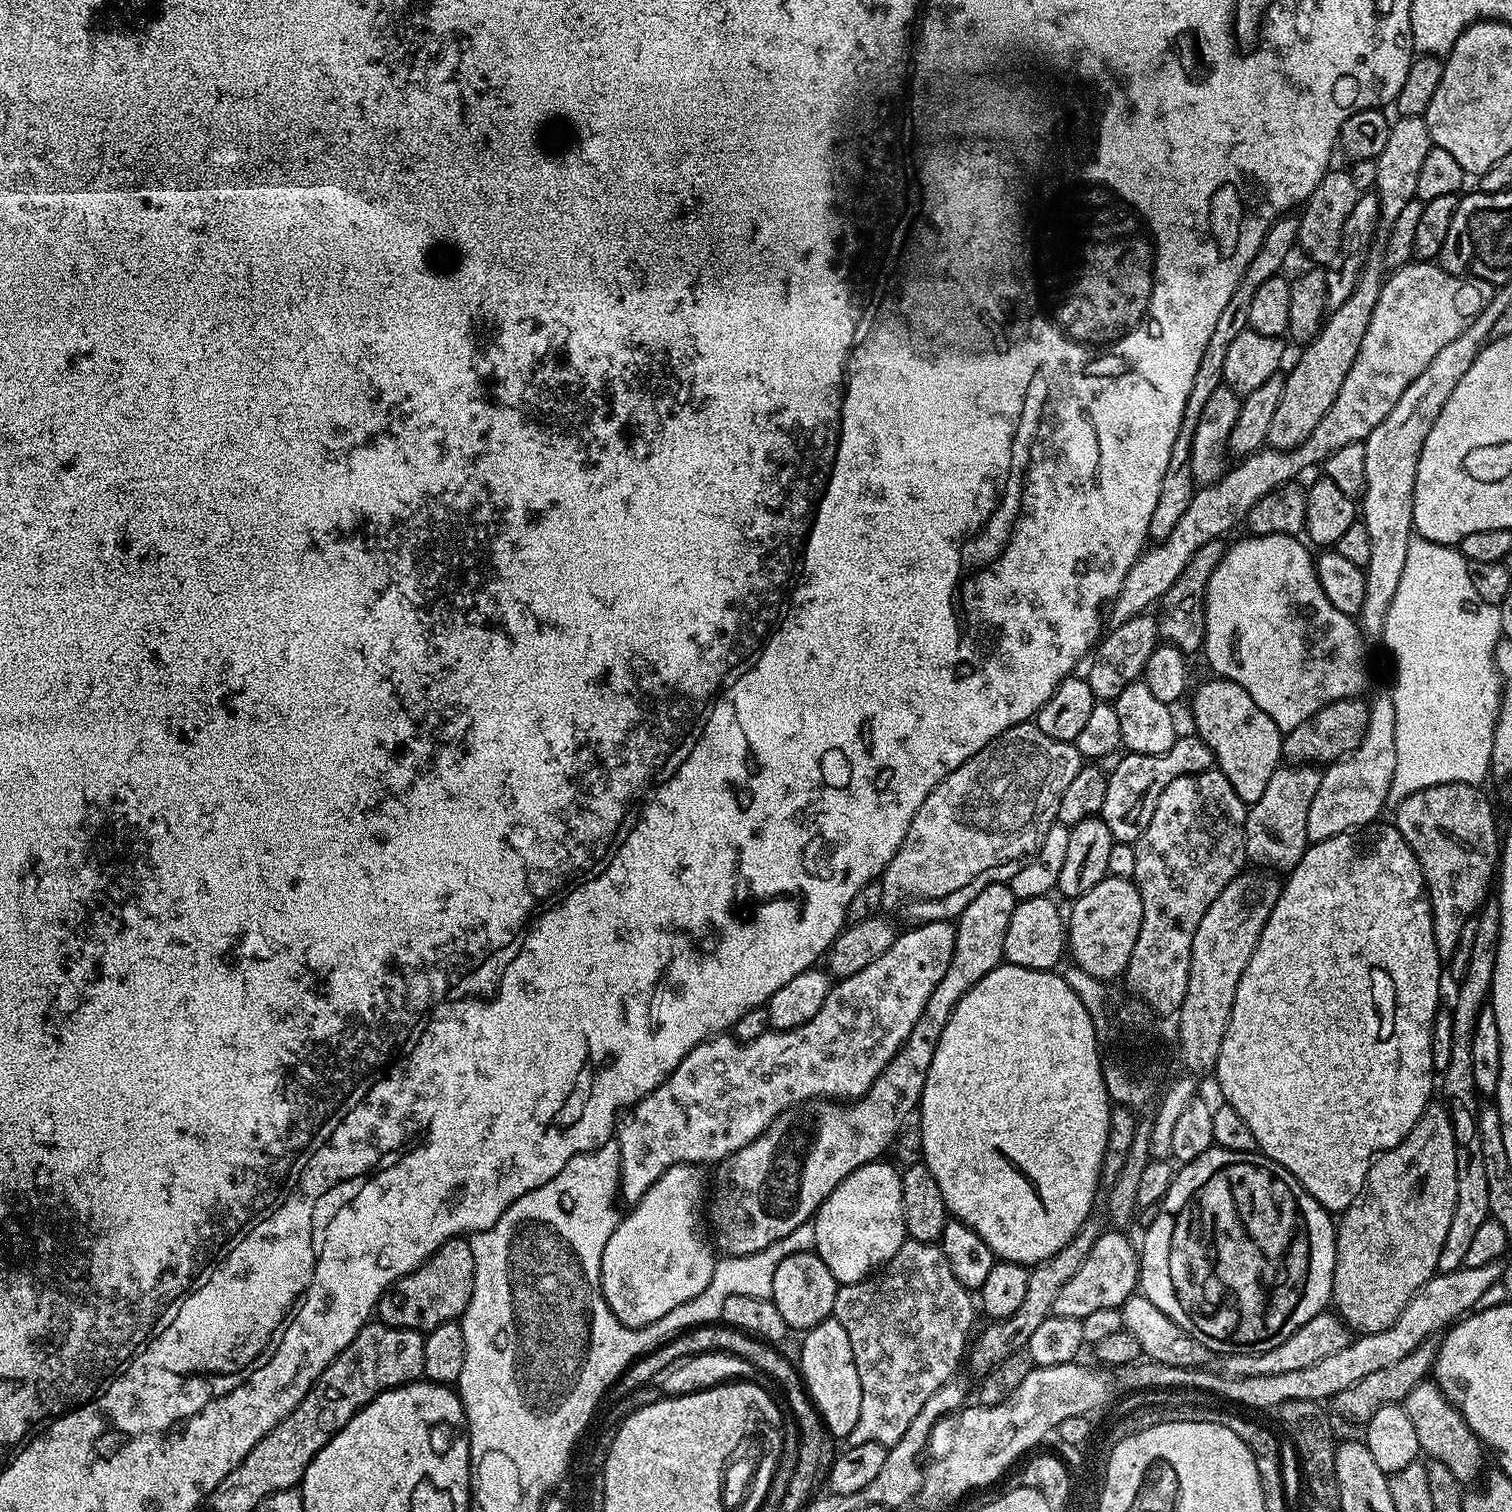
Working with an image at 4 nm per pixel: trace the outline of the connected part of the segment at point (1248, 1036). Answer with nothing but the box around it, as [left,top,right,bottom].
[1214,822,1442,1214]

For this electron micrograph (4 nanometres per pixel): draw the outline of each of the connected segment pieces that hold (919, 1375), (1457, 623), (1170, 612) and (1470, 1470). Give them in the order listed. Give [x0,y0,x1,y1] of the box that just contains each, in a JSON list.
[[834,1238,974,1446],[1382,538,1502,810],[1155,539,1226,654],[1402,1378,1486,1486]]

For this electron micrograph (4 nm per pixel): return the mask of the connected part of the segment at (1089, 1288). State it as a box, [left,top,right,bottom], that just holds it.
[1052,1230,1140,1320]

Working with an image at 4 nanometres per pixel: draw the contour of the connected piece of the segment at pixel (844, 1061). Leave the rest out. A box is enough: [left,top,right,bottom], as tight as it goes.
[614,920,955,1206]

